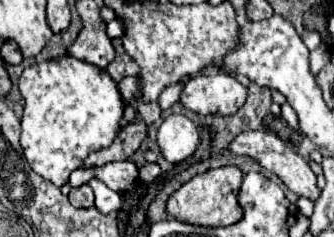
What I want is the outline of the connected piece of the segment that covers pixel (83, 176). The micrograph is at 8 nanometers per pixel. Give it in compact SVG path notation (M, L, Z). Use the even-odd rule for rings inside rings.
M77 168L71 172L69 182L71 182L71 186L81 186L81 184L87 184L93 176L95 176L93 168Z

